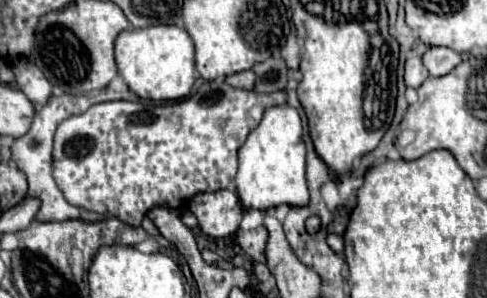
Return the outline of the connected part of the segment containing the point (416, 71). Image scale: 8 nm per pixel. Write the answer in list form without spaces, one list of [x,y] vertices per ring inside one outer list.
[[[409,56],[405,62],[405,84],[411,88],[419,88],[423,80],[429,76],[427,68],[423,66],[419,56]]]

